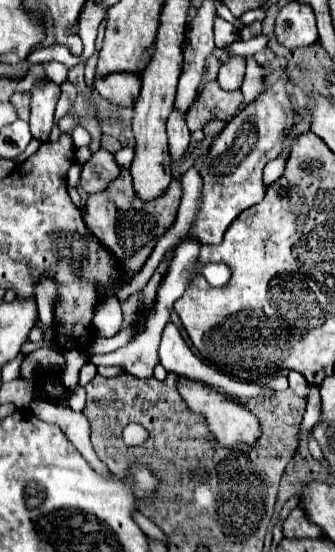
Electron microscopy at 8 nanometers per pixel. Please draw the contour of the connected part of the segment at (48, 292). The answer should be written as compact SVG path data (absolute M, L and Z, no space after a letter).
M42 277L38 281L38 287L34 287L34 295L36 295L36 303L38 303L40 321L52 323L56 301L58 301L58 285L52 279Z

